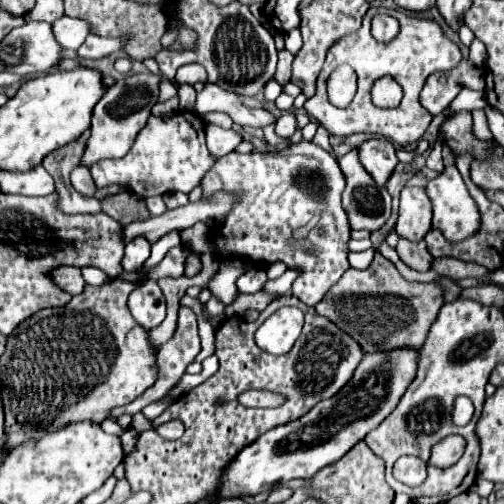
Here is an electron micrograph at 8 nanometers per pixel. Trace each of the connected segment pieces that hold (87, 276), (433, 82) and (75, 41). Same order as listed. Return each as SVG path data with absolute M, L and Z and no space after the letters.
M86 266L81 268L81 272L84 280L93 286L99 286L109 280L108 275L97 267Z
M465 58L457 68L449 72L435 72L427 78L421 90L421 106L427 108L433 116L445 112L453 98L463 90L483 90L485 88L485 72Z
M63 16L61 20L53 22L53 36L63 48L77 50L85 42L87 34L89 34L89 24L79 18Z

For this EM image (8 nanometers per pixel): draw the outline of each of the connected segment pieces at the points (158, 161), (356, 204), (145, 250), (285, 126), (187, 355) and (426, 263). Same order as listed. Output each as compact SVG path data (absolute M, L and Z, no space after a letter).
M177 112L167 120L151 116L123 158L95 162L91 174L99 188L119 184L127 190L131 188L139 198L149 198L173 190L189 194L215 162L217 158L213 158L205 146L205 122L193 112Z
M353 148L345 156L341 156L339 166L341 166L341 172L345 176L343 208L345 208L345 214L349 218L351 228L355 228L355 230L359 230L359 228L367 228L367 230L381 228L387 222L387 218L391 216L391 196L389 196L387 188L377 186L373 182L373 178L367 174L367 170L361 168L361 162L357 158L357 148Z
M137 236L137 238L133 238L131 242L127 242L127 246L125 246L125 256L123 256L123 260L121 260L121 266L123 266L123 270L137 270L139 266L143 266L145 264L145 260L149 258L149 242L147 242L147 238L141 238L141 236Z
M285 112L285 114L277 120L275 130L277 130L277 134L283 136L283 138L293 136L295 130L297 130L297 118L295 118L295 114L293 114L293 112Z
M181 306L181 310L179 310L177 332L175 332L175 336L173 336L169 342L165 342L165 344L159 348L159 354L157 354L157 368L159 368L159 380L157 380L157 384L151 386L151 388L149 388L143 396L139 396L135 402L131 402L131 404L127 404L127 406L113 408L113 410L109 412L107 418L117 420L117 418L123 416L123 414L133 416L133 414L141 412L147 404L151 404L151 402L159 400L161 396L165 396L165 392L169 392L169 390L177 384L177 380L185 374L185 368L197 358L199 350L201 350L201 344L199 344L199 334L197 334L197 314L195 314L189 306Z
M399 238L397 242L397 254L399 258L413 270L429 270L431 268L431 262L433 262L433 256L427 252L427 246L425 246L425 240L421 242L409 242L407 238Z

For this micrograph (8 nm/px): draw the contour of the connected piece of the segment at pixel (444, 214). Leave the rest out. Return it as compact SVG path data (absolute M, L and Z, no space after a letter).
M455 166L445 168L437 178L433 178L427 184L427 194L429 194L431 204L433 204L433 226L439 228L447 240L459 242L459 240L465 240L467 236L473 236L479 230L477 204L469 196L465 182L463 182L463 178Z

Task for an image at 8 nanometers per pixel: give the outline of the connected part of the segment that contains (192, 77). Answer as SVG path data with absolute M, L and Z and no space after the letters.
M185 64L177 70L177 82L179 84L195 84L195 82L207 82L207 72L201 64Z

